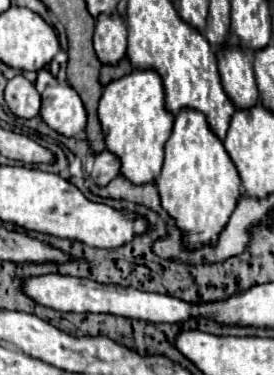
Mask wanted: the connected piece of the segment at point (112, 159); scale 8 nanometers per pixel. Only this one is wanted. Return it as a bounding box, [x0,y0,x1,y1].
[91,151,119,187]

